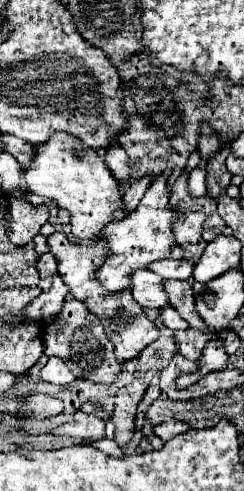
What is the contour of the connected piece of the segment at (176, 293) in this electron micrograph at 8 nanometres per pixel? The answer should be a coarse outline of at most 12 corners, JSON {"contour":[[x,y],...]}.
{"contour":[[165,280],[169,304],[191,328],[205,330],[185,280]]}

